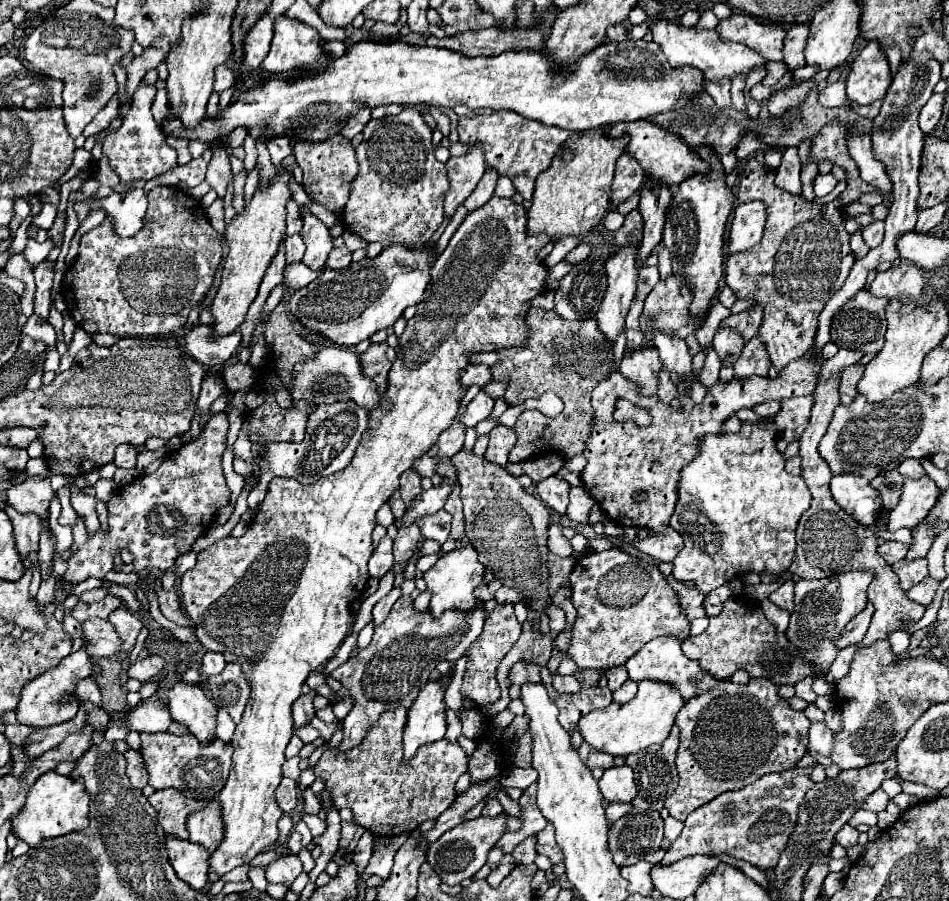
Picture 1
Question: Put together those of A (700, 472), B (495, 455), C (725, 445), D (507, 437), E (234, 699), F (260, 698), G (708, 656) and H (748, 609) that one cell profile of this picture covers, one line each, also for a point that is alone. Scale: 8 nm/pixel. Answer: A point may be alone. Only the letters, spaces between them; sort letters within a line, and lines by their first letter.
A C
B D
E
F
G H

